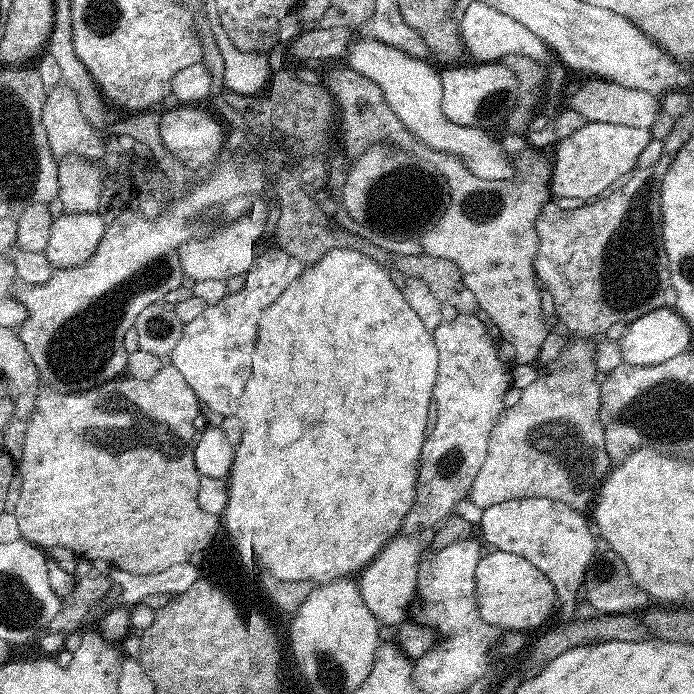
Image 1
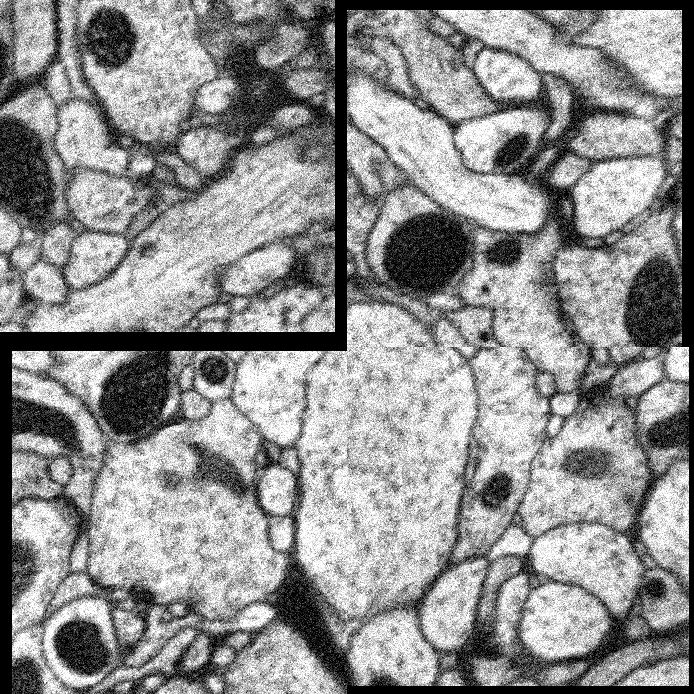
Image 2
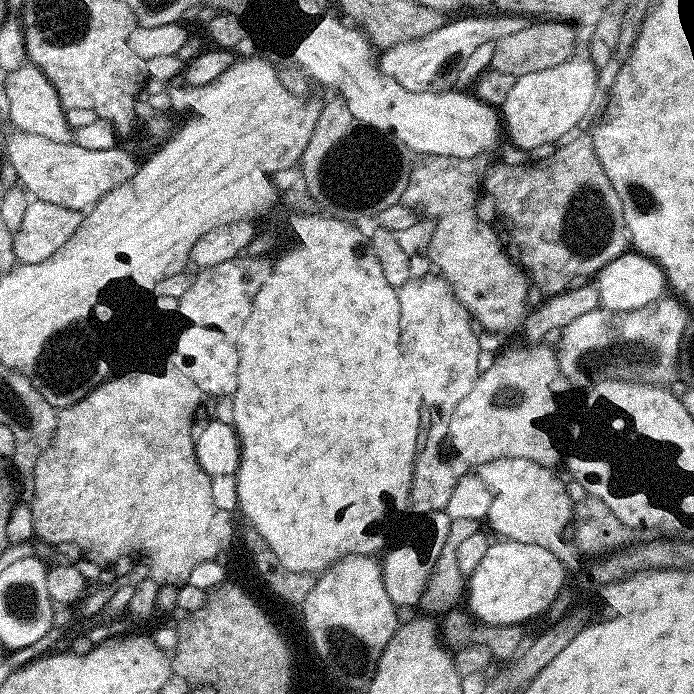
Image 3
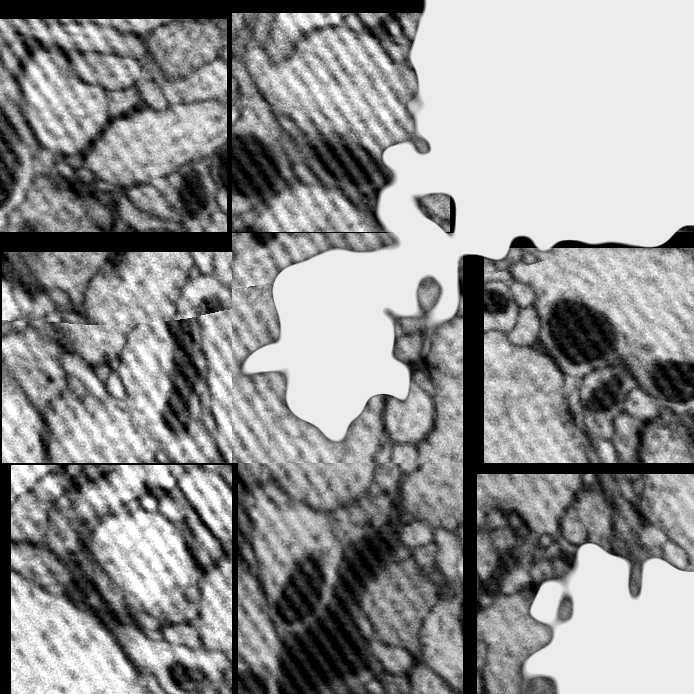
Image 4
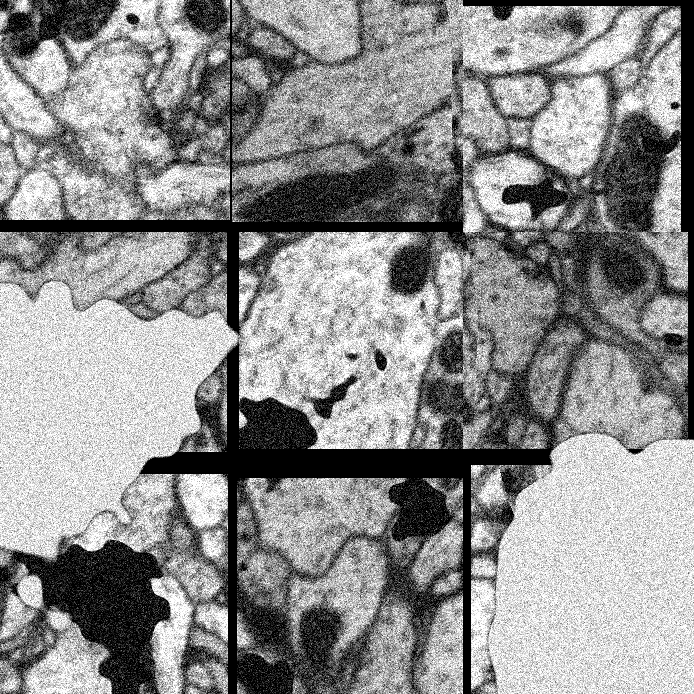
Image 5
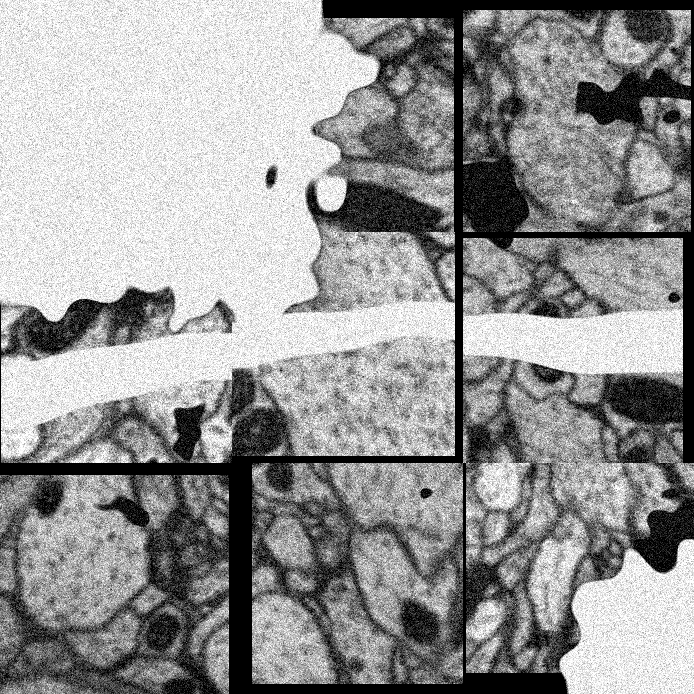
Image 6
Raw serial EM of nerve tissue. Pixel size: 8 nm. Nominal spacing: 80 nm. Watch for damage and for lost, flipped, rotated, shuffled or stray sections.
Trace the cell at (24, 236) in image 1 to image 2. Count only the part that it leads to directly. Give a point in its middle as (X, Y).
(56, 244)

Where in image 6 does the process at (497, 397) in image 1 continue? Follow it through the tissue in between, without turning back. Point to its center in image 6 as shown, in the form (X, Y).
(243, 440)

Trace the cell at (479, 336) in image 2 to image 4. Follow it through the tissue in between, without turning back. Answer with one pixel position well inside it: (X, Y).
(137, 220)

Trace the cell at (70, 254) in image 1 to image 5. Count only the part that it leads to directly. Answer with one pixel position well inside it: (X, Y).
(38, 206)

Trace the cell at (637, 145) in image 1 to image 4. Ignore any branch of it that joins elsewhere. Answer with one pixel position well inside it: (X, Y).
(65, 113)

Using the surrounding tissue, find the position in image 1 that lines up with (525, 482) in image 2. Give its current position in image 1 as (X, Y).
(478, 452)

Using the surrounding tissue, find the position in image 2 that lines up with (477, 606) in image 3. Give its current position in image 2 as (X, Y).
(516, 646)

